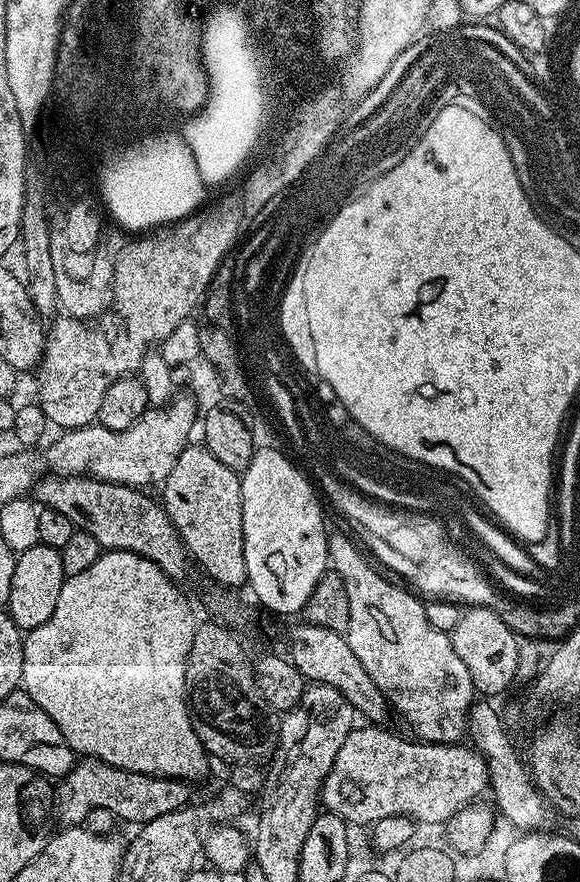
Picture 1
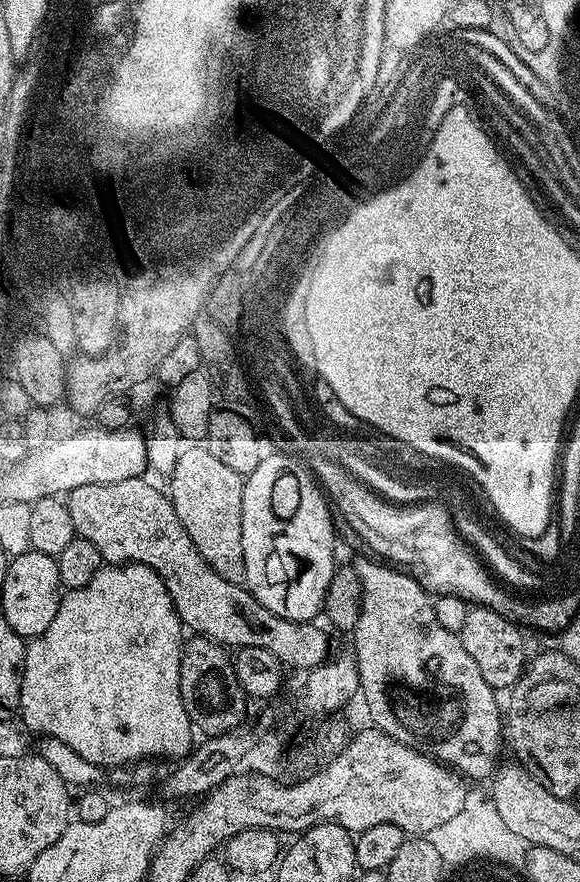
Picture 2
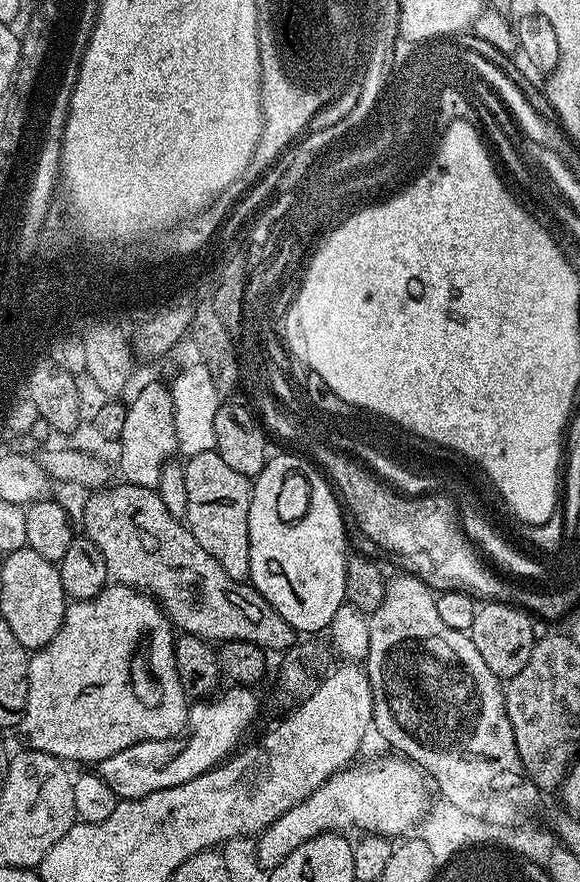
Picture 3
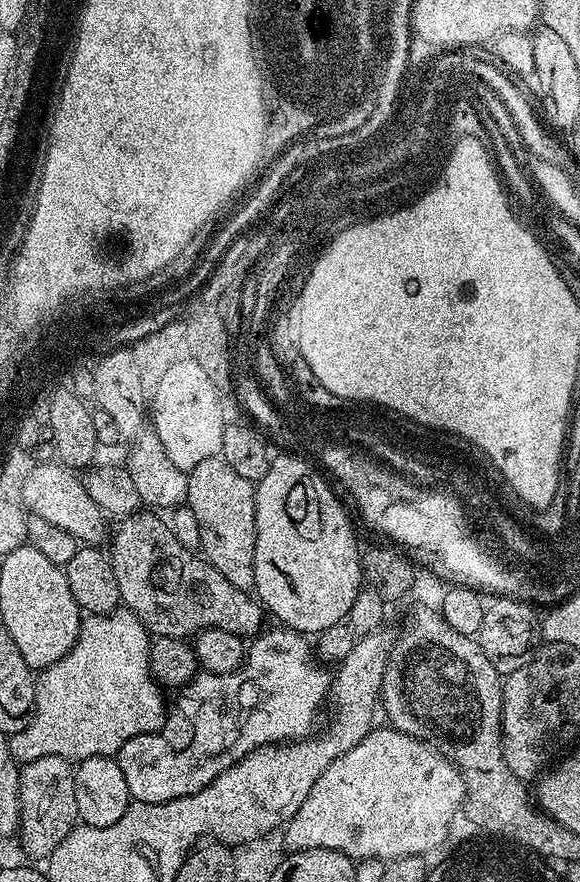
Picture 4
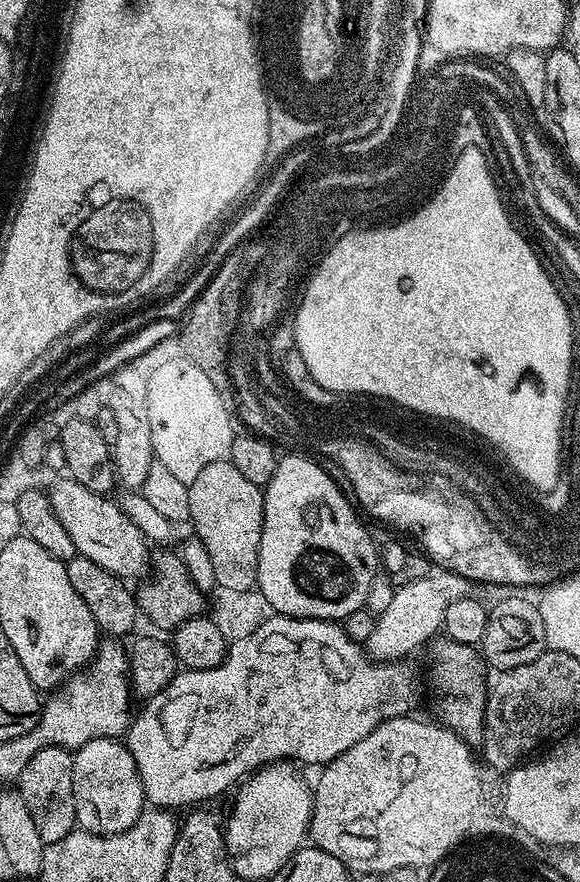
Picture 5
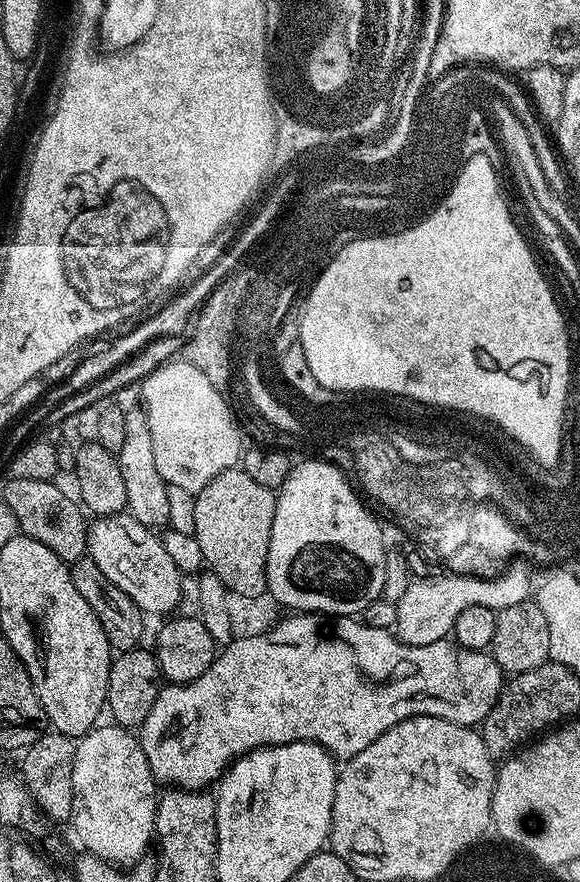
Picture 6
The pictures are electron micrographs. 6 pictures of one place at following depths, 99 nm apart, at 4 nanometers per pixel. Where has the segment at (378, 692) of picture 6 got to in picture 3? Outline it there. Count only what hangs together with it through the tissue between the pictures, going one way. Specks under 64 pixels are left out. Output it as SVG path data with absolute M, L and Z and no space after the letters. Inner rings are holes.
M228 686L228 689L226 688L219 694L201 699L189 707L188 721L184 723L184 731L180 735L172 736L168 740L138 742L134 746L126 746L126 750L118 754L110 754L110 758L101 760L98 765L98 775L106 782L106 786L110 786L110 790L114 790L114 794L120 800L137 800L146 798L146 794L154 794L154 790L182 786L182 782L190 782L190 778L198 778L215 768L217 764L222 764L229 759L241 747L240 739L247 734L248 727L255 722L256 715L260 712L260 700L252 693L251 687Z

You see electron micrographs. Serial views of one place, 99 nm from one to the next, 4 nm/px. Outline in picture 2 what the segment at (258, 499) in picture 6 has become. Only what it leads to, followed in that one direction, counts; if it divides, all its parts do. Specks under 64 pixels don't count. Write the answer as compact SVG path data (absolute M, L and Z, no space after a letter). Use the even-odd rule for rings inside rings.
M188 446L181 451L174 474L170 478L172 484L170 499L174 506L174 514L178 514L178 522L186 526L186 534L190 534L190 542L194 542L198 554L206 558L209 566L218 574L222 574L226 582L243 585L246 574L246 558L242 554L242 494L245 477L230 470L221 459L214 458L214 454L207 447L192 447L196 446Z

